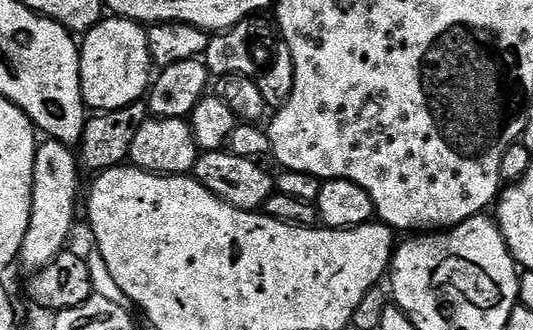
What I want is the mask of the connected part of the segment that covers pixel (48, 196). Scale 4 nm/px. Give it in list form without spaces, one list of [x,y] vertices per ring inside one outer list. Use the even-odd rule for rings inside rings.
[[[46,139],[38,143],[35,154],[35,174],[33,175],[33,197],[31,198],[31,222],[27,234],[23,238],[23,246],[19,253],[20,263],[25,263],[29,270],[45,268],[60,252],[66,251],[69,235],[73,232],[73,219],[77,216],[77,172],[79,160],[69,149],[64,140]]]

